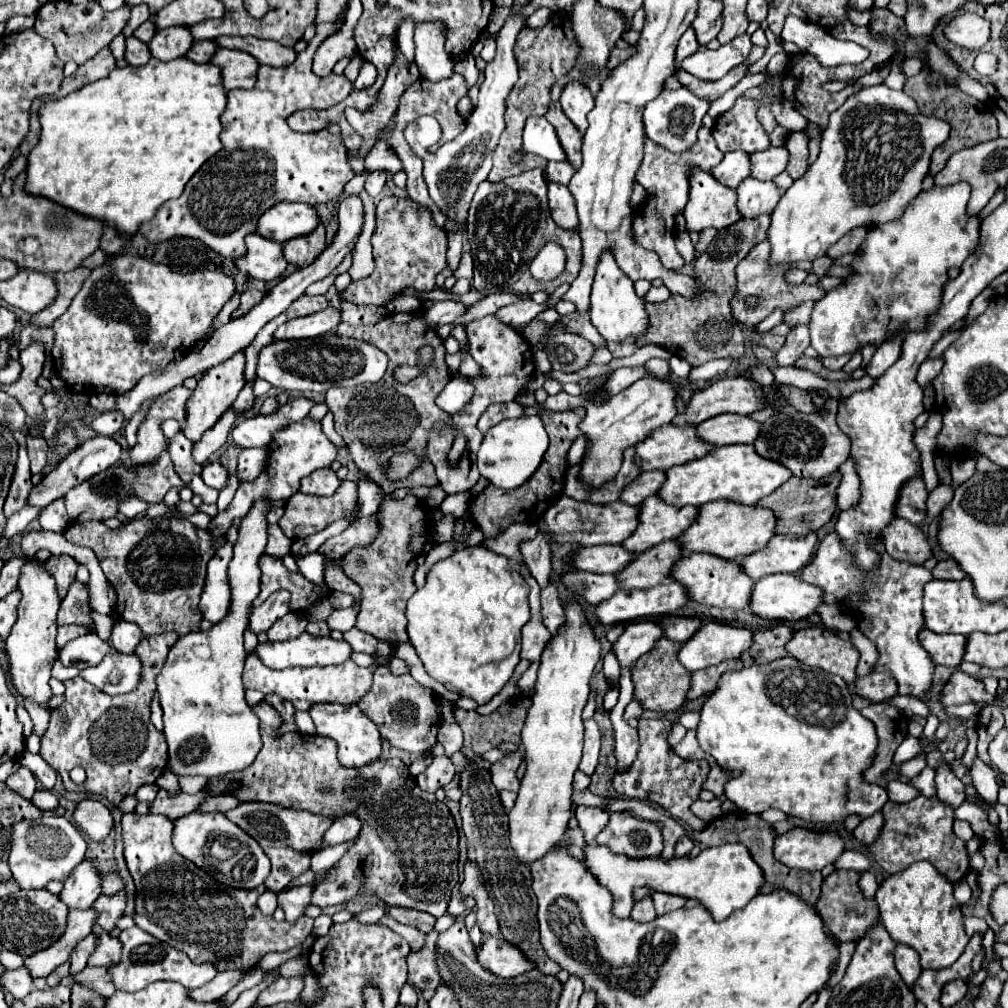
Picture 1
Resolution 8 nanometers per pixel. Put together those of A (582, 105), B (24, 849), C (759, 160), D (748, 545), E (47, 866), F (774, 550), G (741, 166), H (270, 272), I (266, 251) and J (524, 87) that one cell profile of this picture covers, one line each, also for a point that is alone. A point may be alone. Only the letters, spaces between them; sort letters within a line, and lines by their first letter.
A
B E
C
D
F
G
H I
J

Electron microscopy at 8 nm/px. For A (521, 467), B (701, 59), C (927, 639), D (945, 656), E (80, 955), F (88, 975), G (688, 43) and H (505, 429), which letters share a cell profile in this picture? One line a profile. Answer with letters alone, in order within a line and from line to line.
A H
B
C D
E
F
G

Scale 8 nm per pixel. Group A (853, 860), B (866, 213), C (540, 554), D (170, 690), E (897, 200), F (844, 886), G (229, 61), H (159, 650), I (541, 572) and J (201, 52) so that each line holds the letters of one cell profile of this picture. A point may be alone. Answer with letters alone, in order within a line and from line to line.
A
B E
C I
D
F
G
H
J

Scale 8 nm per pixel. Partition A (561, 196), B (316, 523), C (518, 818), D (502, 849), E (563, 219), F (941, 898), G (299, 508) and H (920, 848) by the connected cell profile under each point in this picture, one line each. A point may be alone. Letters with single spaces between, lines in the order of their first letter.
A E
B G
C
D
F
H

